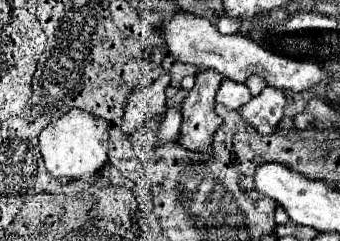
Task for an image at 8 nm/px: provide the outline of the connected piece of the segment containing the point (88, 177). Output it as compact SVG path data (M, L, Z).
M70 109L64 117L50 123L40 135L40 153L46 163L46 169L56 179L70 179L70 181L84 181L94 183L96 175L106 165L108 157L108 131L104 119L94 119L92 115L84 113L82 109Z

